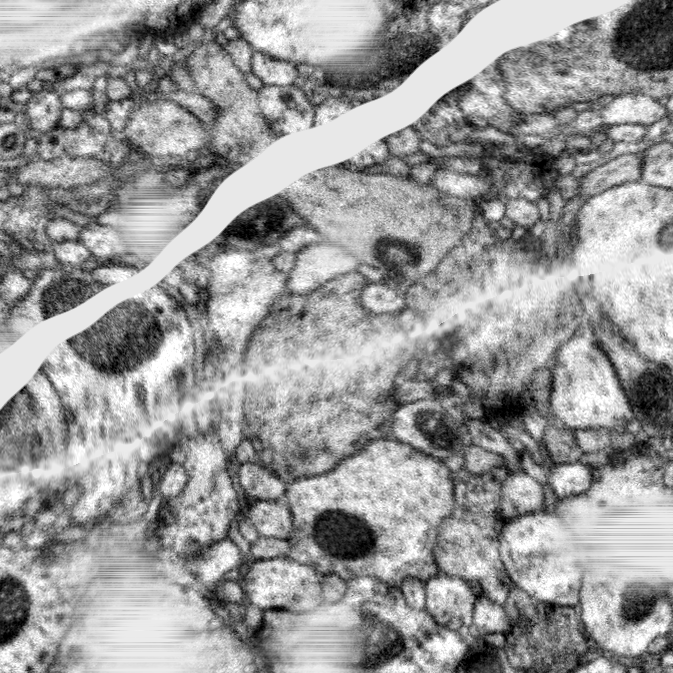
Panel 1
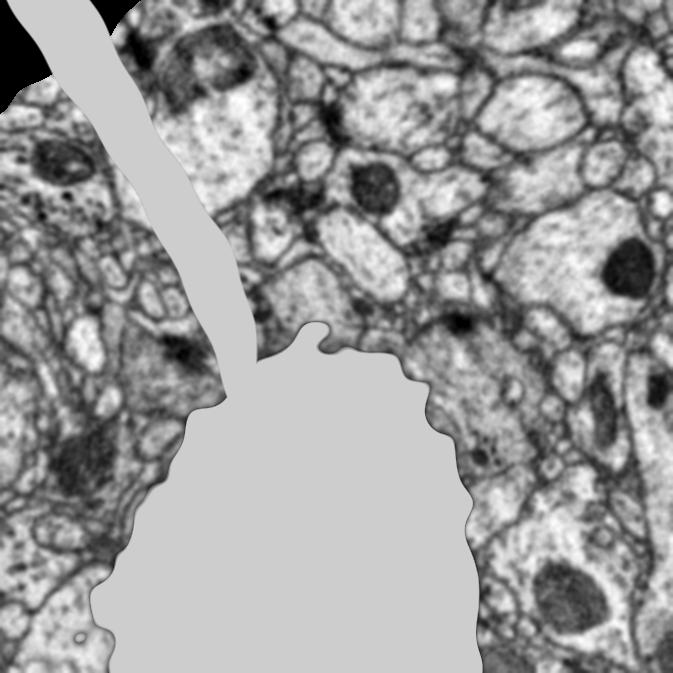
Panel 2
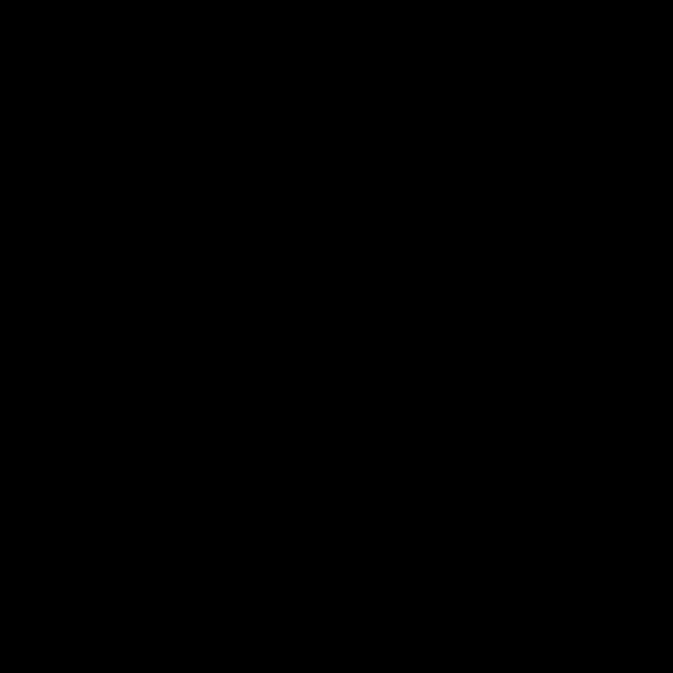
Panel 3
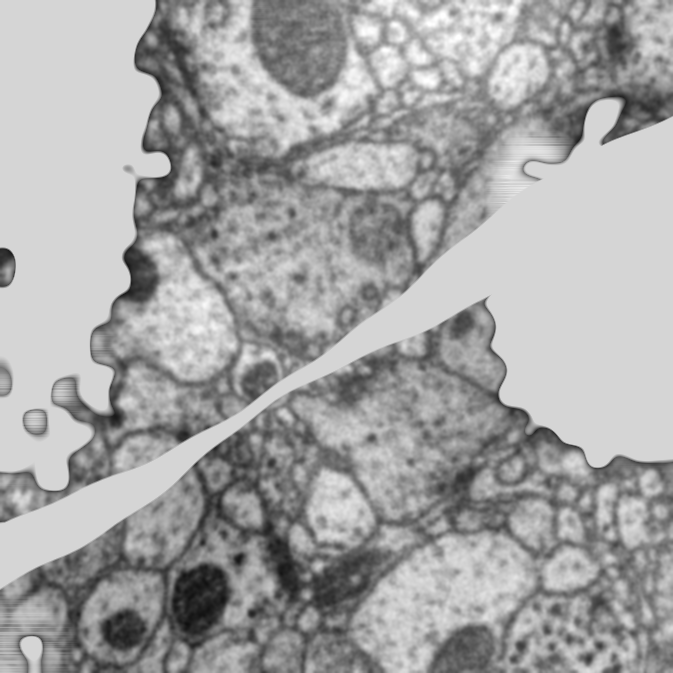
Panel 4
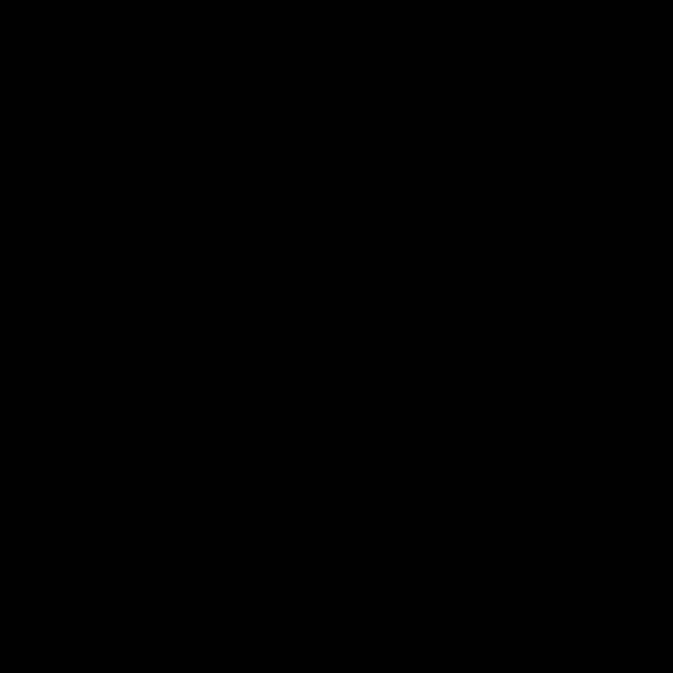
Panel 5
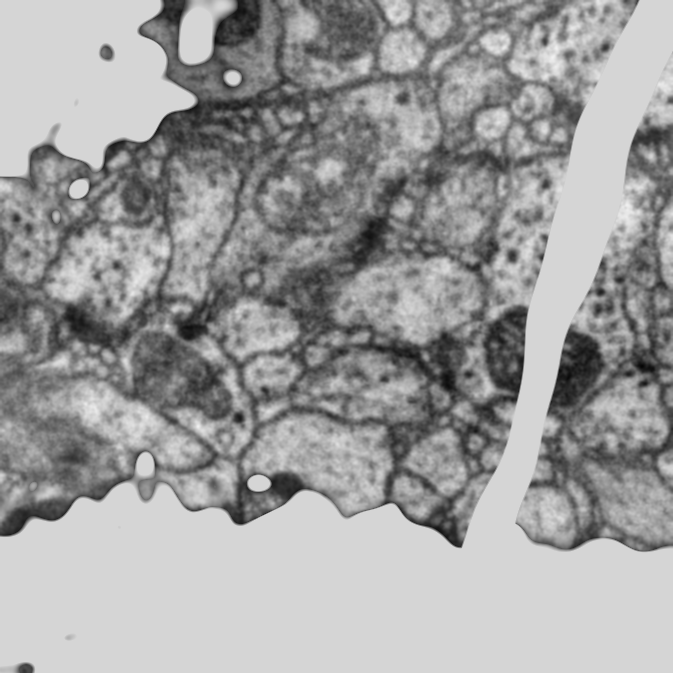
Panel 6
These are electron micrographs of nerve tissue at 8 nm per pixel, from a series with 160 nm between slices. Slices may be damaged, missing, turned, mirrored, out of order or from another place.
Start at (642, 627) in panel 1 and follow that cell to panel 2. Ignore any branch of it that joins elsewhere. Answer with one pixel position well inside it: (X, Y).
(537, 6)

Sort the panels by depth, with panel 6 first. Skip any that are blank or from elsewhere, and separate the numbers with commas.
6, 2, 4, 1

